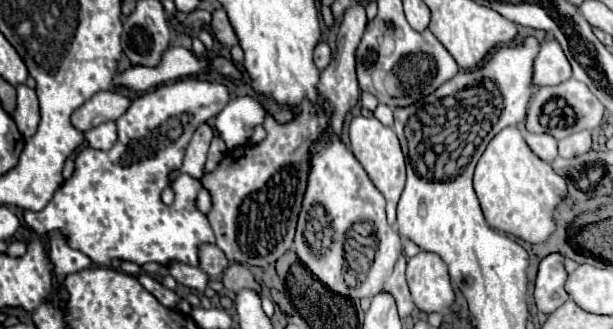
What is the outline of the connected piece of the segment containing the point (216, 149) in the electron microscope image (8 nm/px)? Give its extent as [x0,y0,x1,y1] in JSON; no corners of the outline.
[205,138,227,172]

